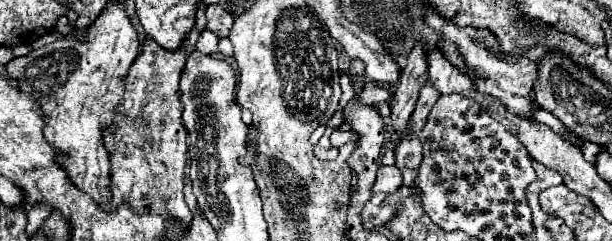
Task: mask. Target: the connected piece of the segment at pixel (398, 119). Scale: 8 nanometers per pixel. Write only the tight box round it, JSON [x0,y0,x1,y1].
[389,44,427,132]

